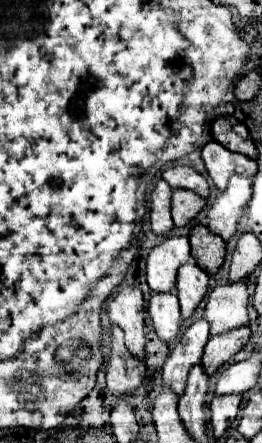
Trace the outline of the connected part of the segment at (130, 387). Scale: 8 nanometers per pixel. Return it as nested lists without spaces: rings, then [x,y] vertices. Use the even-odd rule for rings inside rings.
[[[110,324],[110,358],[106,370],[106,384],[112,394],[128,396],[132,394],[144,380],[146,364],[132,356],[130,350],[124,346],[124,332]]]

